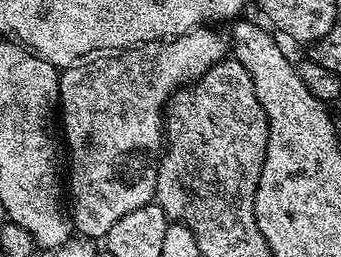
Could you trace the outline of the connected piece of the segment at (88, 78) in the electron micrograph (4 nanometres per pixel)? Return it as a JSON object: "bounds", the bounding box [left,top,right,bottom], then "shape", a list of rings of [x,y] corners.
{"bounds":[58,25,228,240],"shape":[[[209,25],[200,26],[196,30],[189,30],[187,34],[182,34],[178,38],[172,38],[169,40],[163,40],[161,42],[144,42],[141,46],[135,46],[133,48],[127,48],[121,52],[111,53],[109,56],[98,56],[93,60],[83,60],[75,65],[65,67],[61,71],[59,80],[58,80],[58,101],[60,103],[60,111],[62,110],[62,130],[66,133],[66,142],[64,138],[64,146],[70,149],[70,178],[68,174],[68,217],[72,223],[73,229],[77,231],[79,235],[83,238],[93,239],[93,240],[102,240],[105,239],[106,233],[108,232],[108,228],[112,228],[112,224],[116,222],[116,220],[120,220],[120,216],[128,216],[128,212],[136,212],[136,208],[140,208],[141,206],[149,206],[151,203],[155,201],[154,193],[156,192],[156,176],[158,175],[158,167],[156,165],[156,155],[159,153],[160,147],[164,142],[164,107],[168,101],[168,96],[173,94],[175,90],[183,87],[185,84],[191,83],[193,80],[197,80],[201,78],[204,72],[208,72],[211,68],[217,63],[222,61],[223,58],[227,57],[228,54],[228,42],[221,38],[220,35],[217,34],[217,29],[211,28]]]}

